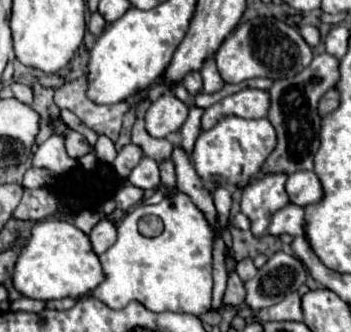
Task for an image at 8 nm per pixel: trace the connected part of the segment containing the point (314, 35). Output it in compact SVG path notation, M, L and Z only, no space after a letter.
M300 26L298 32L302 34L302 38L304 38L312 48L322 42L322 34L320 34L320 30L318 30L316 26Z

